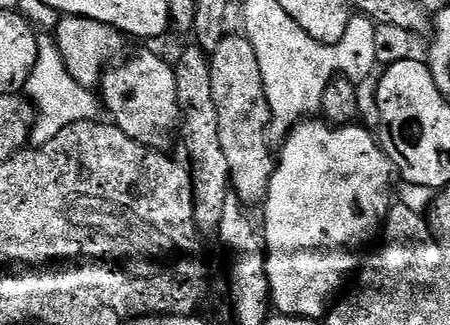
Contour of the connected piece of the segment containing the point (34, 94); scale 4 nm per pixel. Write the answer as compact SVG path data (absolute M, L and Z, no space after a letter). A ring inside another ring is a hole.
M39 35L36 66L32 66L32 74L24 92L36 109L34 128L30 132L30 144L34 146L52 142L52 138L56 138L56 134L60 134L64 126L72 126L72 122L95 119L99 115L98 108L100 112L99 97L91 89L80 86L76 78L72 78L68 66L64 66L64 58L53 35Z

